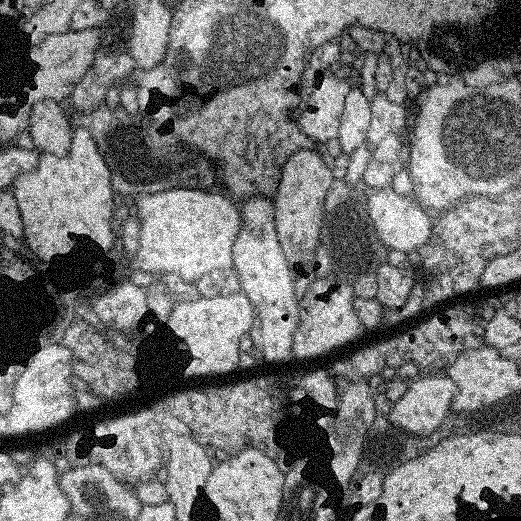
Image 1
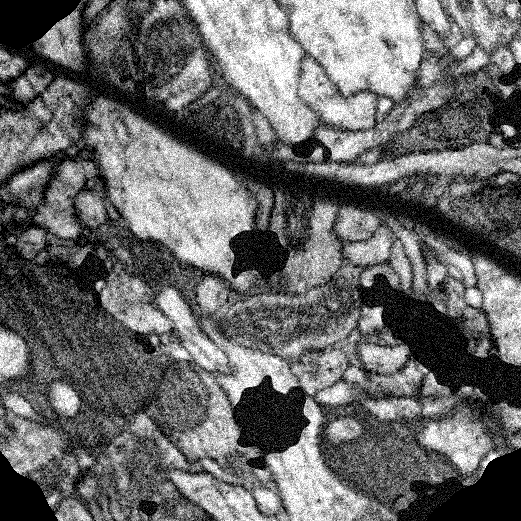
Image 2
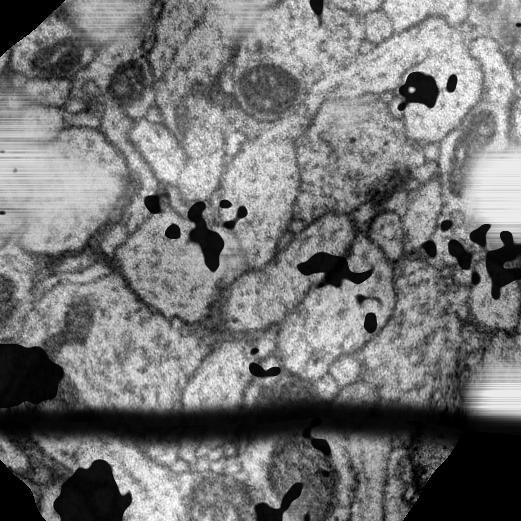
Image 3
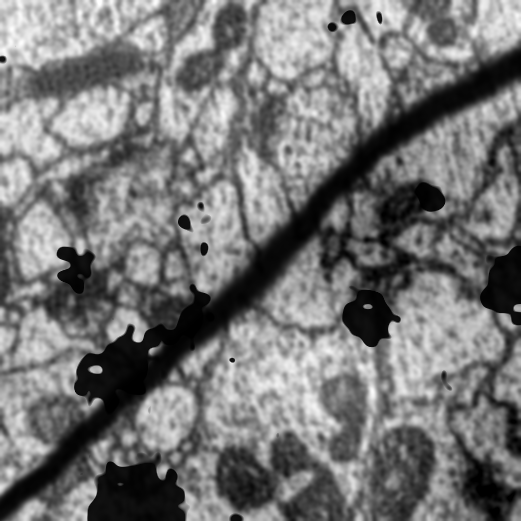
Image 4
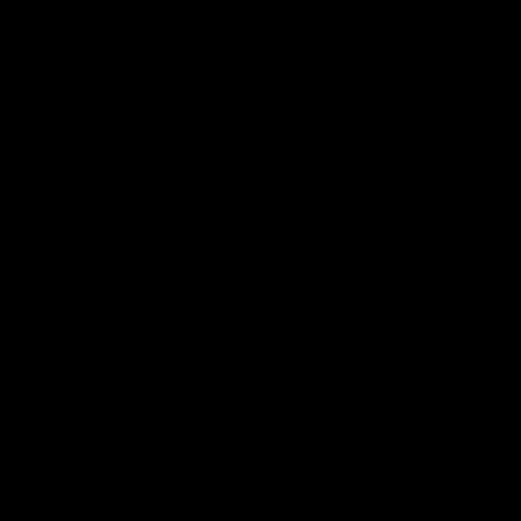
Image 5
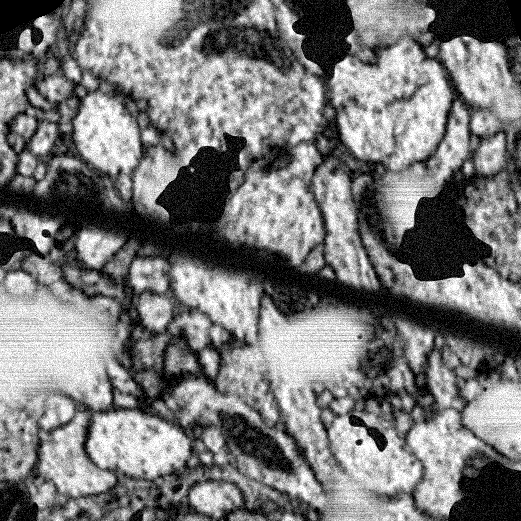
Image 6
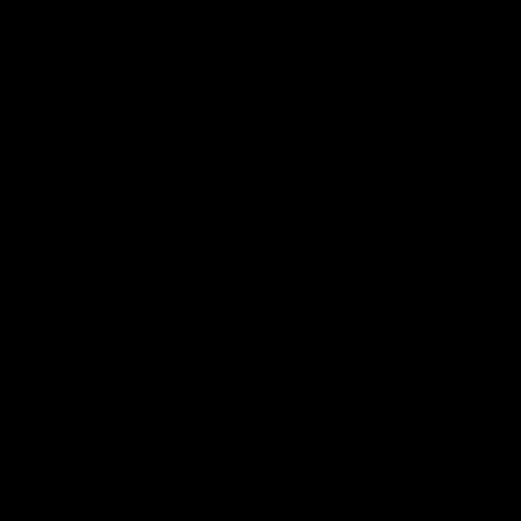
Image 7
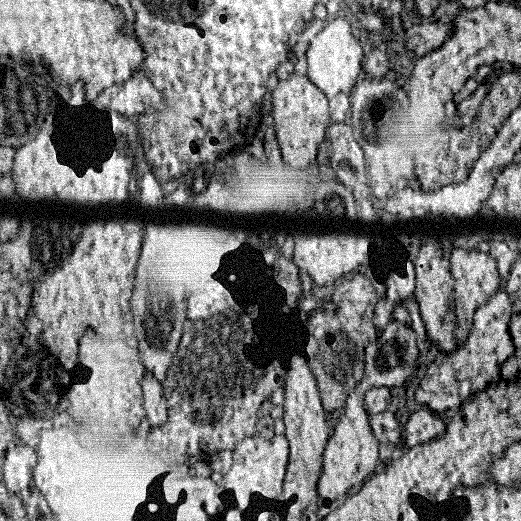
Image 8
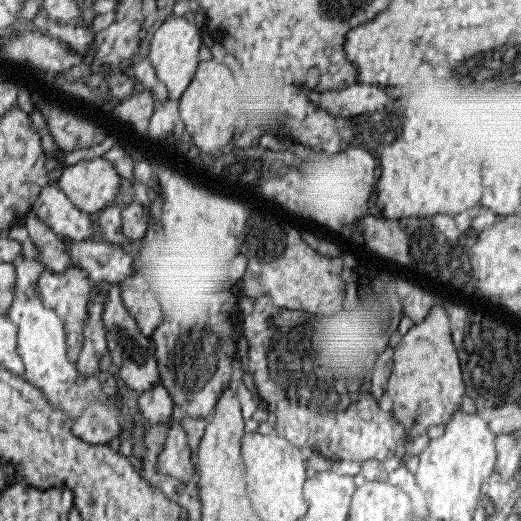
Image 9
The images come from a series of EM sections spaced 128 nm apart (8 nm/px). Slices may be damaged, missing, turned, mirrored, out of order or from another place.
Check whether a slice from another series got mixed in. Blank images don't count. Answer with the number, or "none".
2

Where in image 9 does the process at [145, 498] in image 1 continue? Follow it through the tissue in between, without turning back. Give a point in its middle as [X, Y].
[383, 362]

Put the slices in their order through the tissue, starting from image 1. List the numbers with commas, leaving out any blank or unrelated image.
1, 3, 4, 6, 8, 9

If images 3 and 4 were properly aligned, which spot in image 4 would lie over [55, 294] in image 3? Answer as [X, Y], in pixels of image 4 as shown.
[369, 411]

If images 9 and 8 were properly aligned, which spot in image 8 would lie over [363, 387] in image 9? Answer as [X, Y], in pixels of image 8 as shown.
[168, 390]

